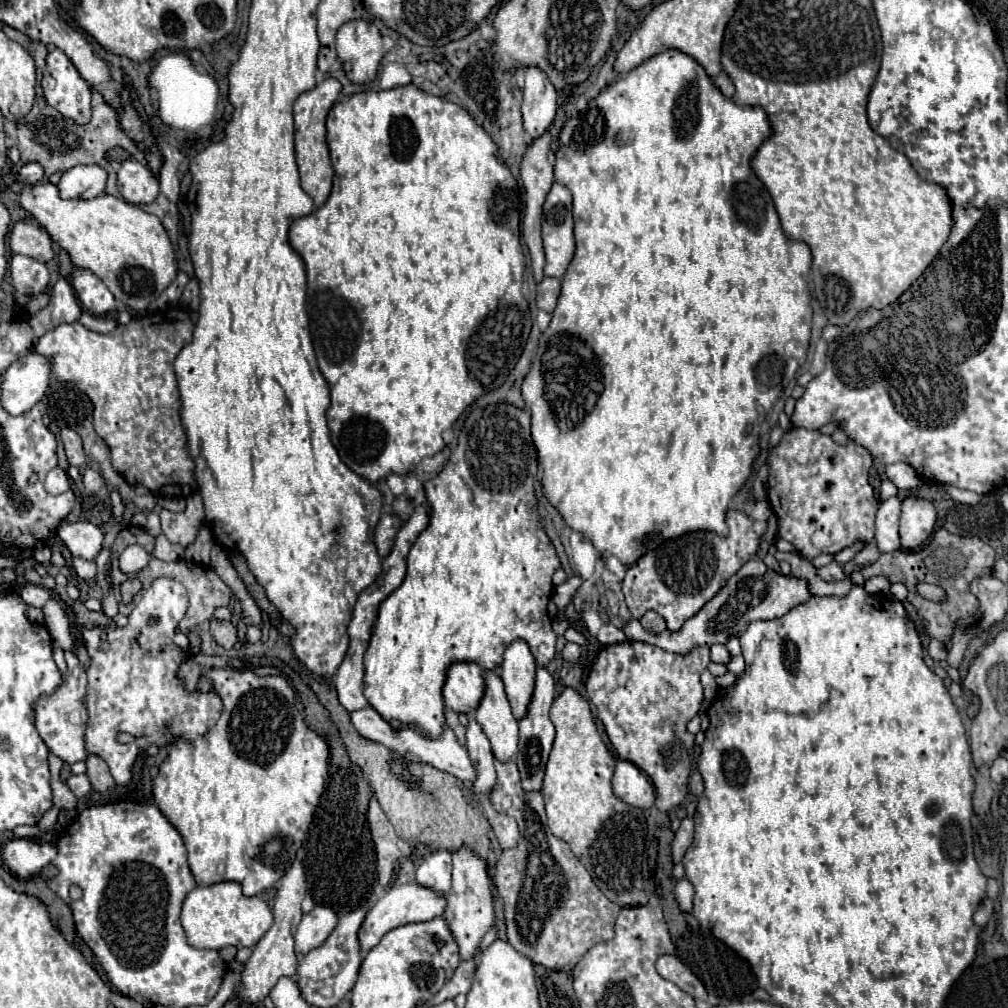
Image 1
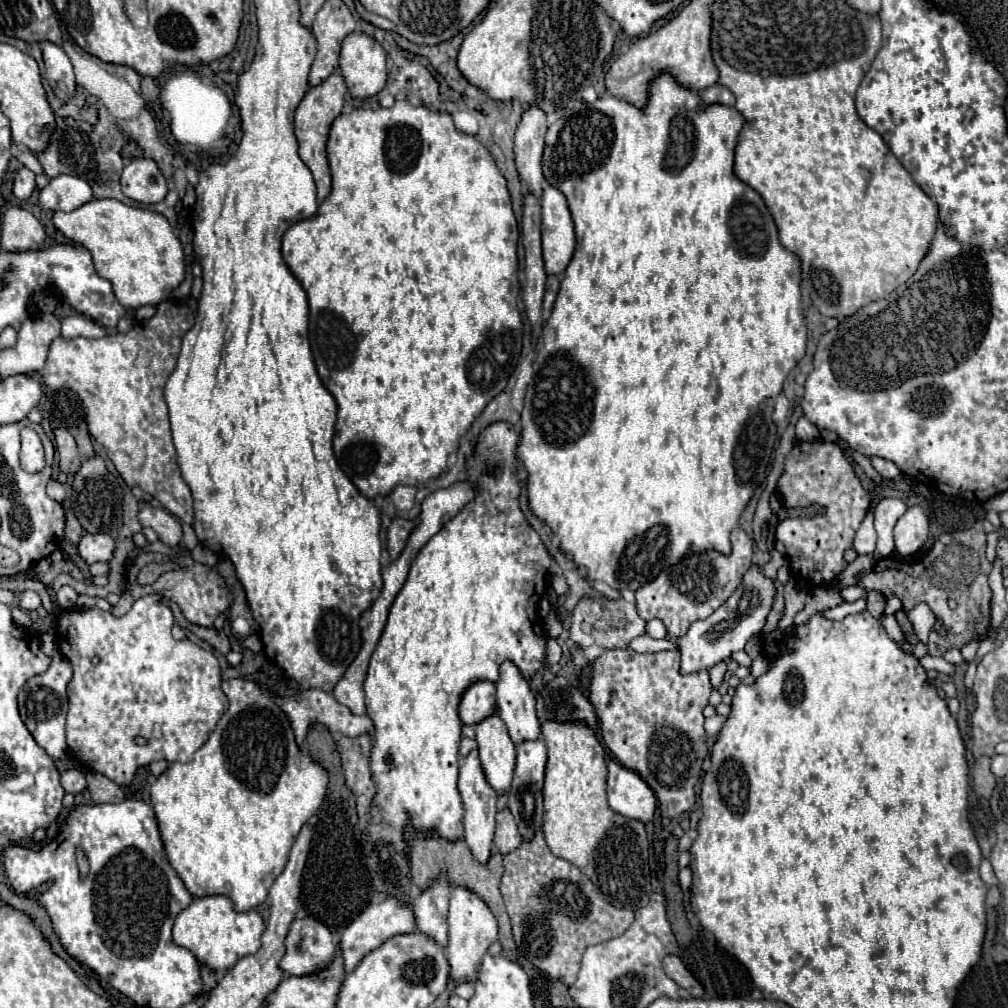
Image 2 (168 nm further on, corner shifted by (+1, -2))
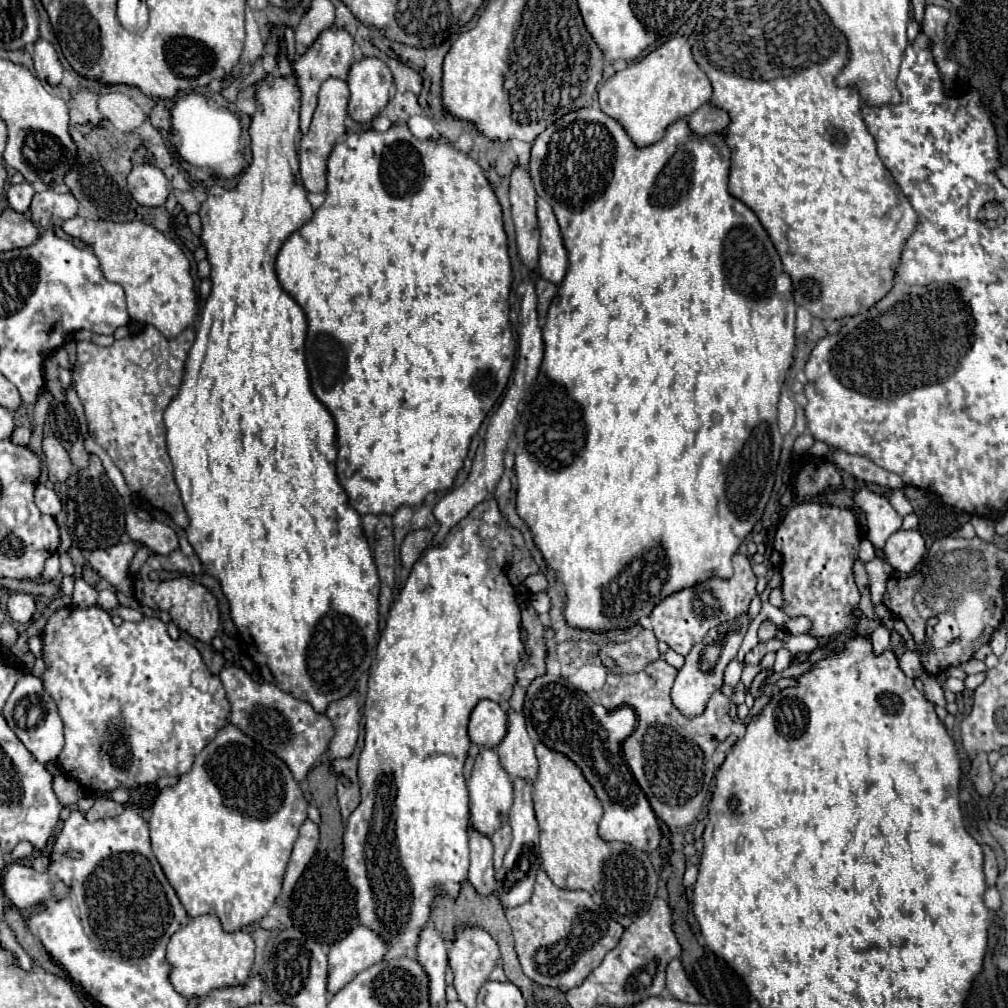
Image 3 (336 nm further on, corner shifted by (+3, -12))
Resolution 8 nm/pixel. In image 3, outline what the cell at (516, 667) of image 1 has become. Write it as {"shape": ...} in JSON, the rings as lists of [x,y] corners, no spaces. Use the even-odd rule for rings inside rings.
{"shape":[[[508,711],[508,733],[504,741],[496,747],[502,769],[510,777],[524,781],[534,781],[538,773],[538,761],[534,755],[534,743],[526,733],[524,715]]]}

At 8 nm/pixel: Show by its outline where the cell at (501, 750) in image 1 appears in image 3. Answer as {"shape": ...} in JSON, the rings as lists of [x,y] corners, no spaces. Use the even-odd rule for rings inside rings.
{"shape":[[[482,749],[480,755],[476,757],[474,773],[468,781],[468,791],[470,791],[470,823],[472,823],[472,827],[482,835],[492,837],[492,833],[508,821],[508,811],[512,807],[512,781],[506,775],[506,771],[502,771],[502,765],[500,765],[494,749]]]}

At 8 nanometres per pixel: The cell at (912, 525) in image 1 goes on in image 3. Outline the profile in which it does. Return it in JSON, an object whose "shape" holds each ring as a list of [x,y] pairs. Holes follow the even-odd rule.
{"shape":[[[896,531],[884,545],[886,561],[900,573],[910,573],[924,557],[926,545],[918,531]]]}

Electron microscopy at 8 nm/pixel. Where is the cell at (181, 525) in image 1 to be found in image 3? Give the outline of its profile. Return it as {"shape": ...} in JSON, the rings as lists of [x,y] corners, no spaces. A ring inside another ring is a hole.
{"shape":[[[132,511],[126,515],[126,533],[130,535],[130,539],[144,543],[154,553],[168,555],[174,549],[178,549],[178,537],[172,527],[158,521],[152,521],[152,523],[142,521]]]}

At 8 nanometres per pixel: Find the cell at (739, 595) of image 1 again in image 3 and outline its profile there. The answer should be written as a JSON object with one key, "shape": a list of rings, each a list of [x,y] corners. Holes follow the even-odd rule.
{"shape":[[[740,615],[734,621],[720,623],[714,631],[710,631],[706,635],[706,639],[702,643],[696,643],[692,647],[692,651],[686,657],[684,667],[678,671],[678,677],[676,677],[676,681],[672,685],[672,691],[670,691],[674,707],[684,717],[692,719],[692,717],[698,717],[698,715],[704,713],[706,703],[712,697],[712,693],[722,687],[722,683],[724,683],[724,679],[722,679],[724,677],[724,667],[738,655],[738,649],[742,645],[742,639],[744,639],[748,627],[750,627],[748,615]]]}

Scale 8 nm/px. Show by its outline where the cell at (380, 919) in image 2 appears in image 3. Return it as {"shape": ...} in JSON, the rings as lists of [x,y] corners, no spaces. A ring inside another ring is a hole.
{"shape":[[[356,927],[350,935],[330,947],[328,953],[328,993],[338,993],[360,971],[380,963],[386,955],[386,943],[368,927]]]}

